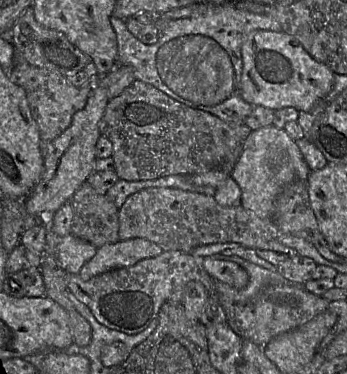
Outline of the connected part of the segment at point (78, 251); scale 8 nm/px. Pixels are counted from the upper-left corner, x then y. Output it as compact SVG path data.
M71 234L59 239L57 261L65 272L78 275L96 251L95 246Z

